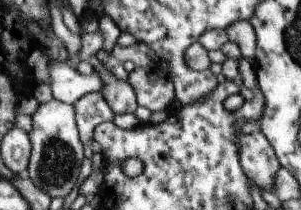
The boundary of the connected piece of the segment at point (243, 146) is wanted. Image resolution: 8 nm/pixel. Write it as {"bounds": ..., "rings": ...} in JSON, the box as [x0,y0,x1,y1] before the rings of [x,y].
{"bounds":[234,134,280,191],"rings":[[[263,134],[250,138],[239,135],[234,141],[242,172],[256,187],[272,191],[272,179],[280,163]]]}

